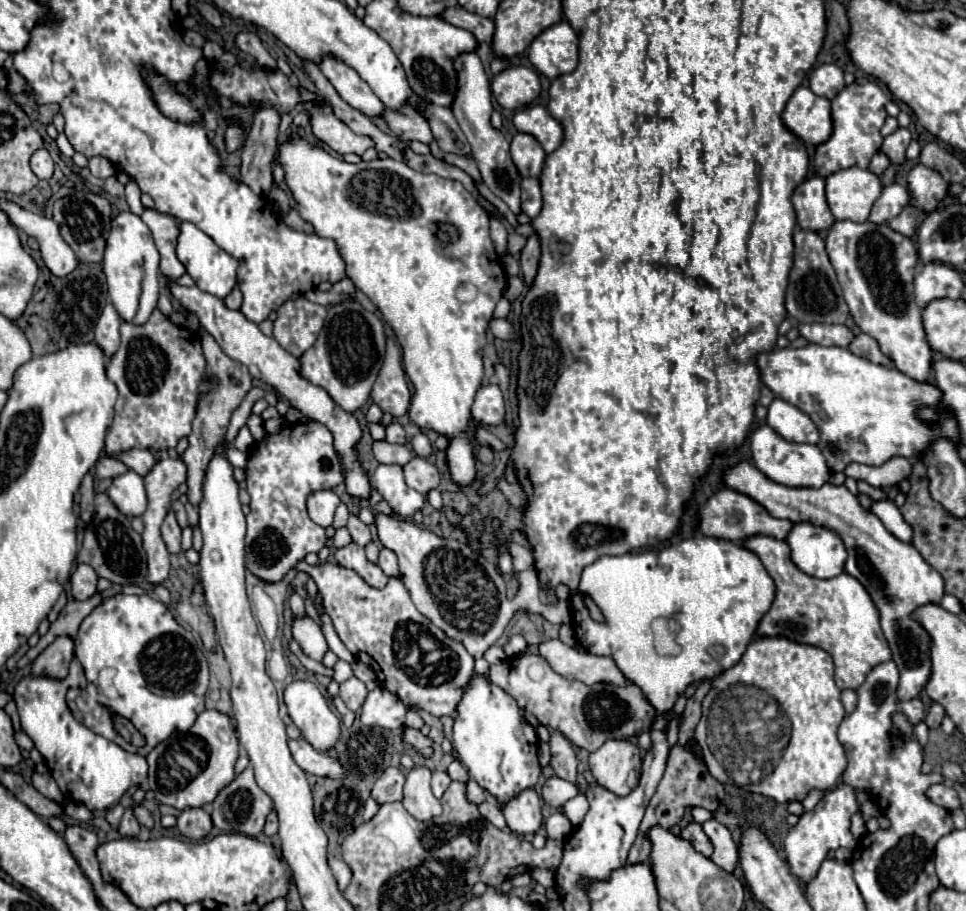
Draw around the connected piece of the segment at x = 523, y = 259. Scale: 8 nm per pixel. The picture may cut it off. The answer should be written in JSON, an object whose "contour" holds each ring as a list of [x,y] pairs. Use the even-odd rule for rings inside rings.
{"contour":[[[532,233],[526,239],[526,245],[520,253],[520,269],[522,269],[522,277],[526,285],[532,285],[538,271],[538,261],[540,261],[540,241],[538,241],[538,235]]]}

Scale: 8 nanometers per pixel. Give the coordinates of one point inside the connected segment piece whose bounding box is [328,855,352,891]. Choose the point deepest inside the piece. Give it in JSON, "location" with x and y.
{"location":[341,871]}

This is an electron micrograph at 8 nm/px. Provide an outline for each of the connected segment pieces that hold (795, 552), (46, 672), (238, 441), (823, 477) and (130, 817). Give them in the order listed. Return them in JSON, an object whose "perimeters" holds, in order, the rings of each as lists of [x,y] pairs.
{"perimeters":[[[[796,523],[786,541],[792,549],[792,561],[804,573],[830,579],[844,571],[848,553],[834,531],[812,523]]],[[[56,637],[32,663],[32,677],[54,677],[62,679],[68,675],[68,665],[74,657],[74,643],[70,637]]],[[[246,425],[240,429],[240,433],[236,435],[236,439],[234,439],[232,445],[234,445],[238,451],[242,451],[242,453],[250,453],[250,449],[254,449],[254,439],[252,439],[250,429],[248,429]]],[[[762,425],[752,433],[750,449],[752,449],[756,469],[760,469],[774,483],[780,483],[780,485],[786,485],[786,487],[812,487],[812,489],[818,489],[830,479],[830,469],[826,465],[826,459],[824,459],[824,455],[820,453],[820,449],[816,445],[788,443],[774,429],[770,429],[768,425]]],[[[126,809],[124,815],[122,815],[122,821],[120,821],[120,827],[118,827],[118,833],[122,837],[136,837],[140,833],[140,825],[132,813],[132,809]]]]}

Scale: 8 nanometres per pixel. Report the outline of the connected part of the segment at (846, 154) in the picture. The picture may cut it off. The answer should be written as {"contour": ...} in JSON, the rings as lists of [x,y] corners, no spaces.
{"contour":[[[862,77],[856,79],[852,85],[848,85],[838,97],[832,99],[832,135],[828,141],[816,147],[814,155],[814,173],[818,177],[828,177],[836,173],[838,169],[848,167],[860,167],[866,169],[870,165],[870,159],[880,151],[882,147],[882,135],[880,127],[884,125],[888,95],[870,79]]]}

